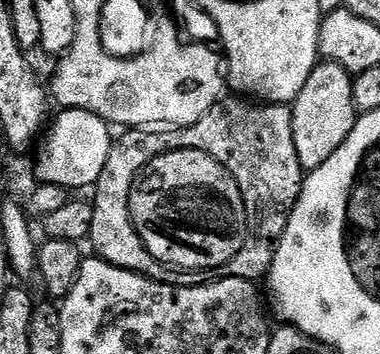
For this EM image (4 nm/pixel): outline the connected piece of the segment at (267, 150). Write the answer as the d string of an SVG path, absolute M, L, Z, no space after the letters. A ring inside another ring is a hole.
M239 96L224 97L215 103L197 124L178 128L127 128L123 134L111 143L109 160L105 160L105 168L101 168L101 176L93 187L93 228L90 245L95 245L94 253L104 258L117 268L125 268L134 274L143 274L155 282L168 282L171 286L203 286L207 282L217 282L220 278L240 278L246 282L258 283L271 273L271 265L275 259L275 247L279 245L281 236L289 224L289 216L297 204L299 194L303 190L305 172L301 168L301 160L297 158L297 144L293 144L293 124L291 123L291 107L287 104L256 104ZM170 150L204 150L213 160L222 162L223 166L237 180L237 188L241 188L241 196L245 200L247 213L247 243L229 260L225 266L216 270L176 270L167 266L145 248L141 236L131 219L131 189L136 180L146 170L147 165L157 156L167 154Z

